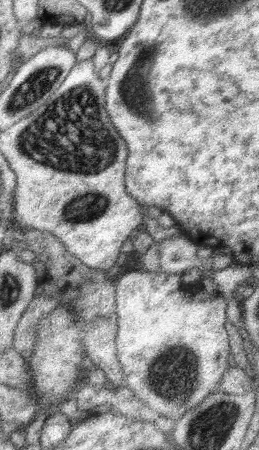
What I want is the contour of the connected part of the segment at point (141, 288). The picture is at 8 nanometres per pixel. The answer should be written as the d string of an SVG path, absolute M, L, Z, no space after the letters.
M130 270L122 276L116 276L116 316L118 316L118 334L116 334L116 358L122 366L122 374L124 374L124 386L130 388L134 392L136 398L140 398L142 402L146 402L154 412L178 420L182 414L186 414L186 410L196 408L198 404L202 404L202 400L218 390L218 380L222 378L224 370L228 370L230 366L226 364L228 352L230 352L230 338L226 332L226 300L224 296L220 296L218 292L214 294L202 294L198 284L190 284L186 286L182 282L182 274L162 274L162 272L144 272L144 270Z

